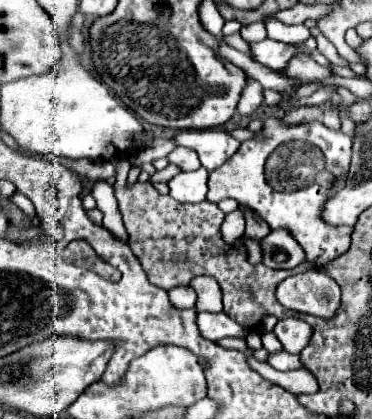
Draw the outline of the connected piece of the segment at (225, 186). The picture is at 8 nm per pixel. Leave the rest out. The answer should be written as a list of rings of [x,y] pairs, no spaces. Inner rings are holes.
[[[270,117],[264,123],[266,123],[264,125],[266,135],[264,137],[244,141],[232,159],[228,159],[222,167],[218,167],[216,171],[210,173],[206,199],[212,203],[218,203],[222,199],[232,197],[240,205],[246,205],[252,211],[256,211],[270,225],[270,229],[278,229],[278,227],[290,229],[292,235],[296,237],[296,241],[304,247],[306,261],[316,263],[316,265],[324,265],[324,263],[332,261],[334,257],[346,253],[350,247],[352,227],[328,227],[328,223],[324,223],[324,219],[322,219],[322,211],[324,211],[324,203],[346,181],[346,173],[348,173],[348,165],[350,165],[352,139],[348,135],[344,135],[340,129],[338,131],[328,129],[322,123],[302,123],[296,127],[286,127],[276,117]],[[326,163],[334,163],[336,167],[340,167],[342,175],[334,175],[334,171],[330,171],[326,167]]]

